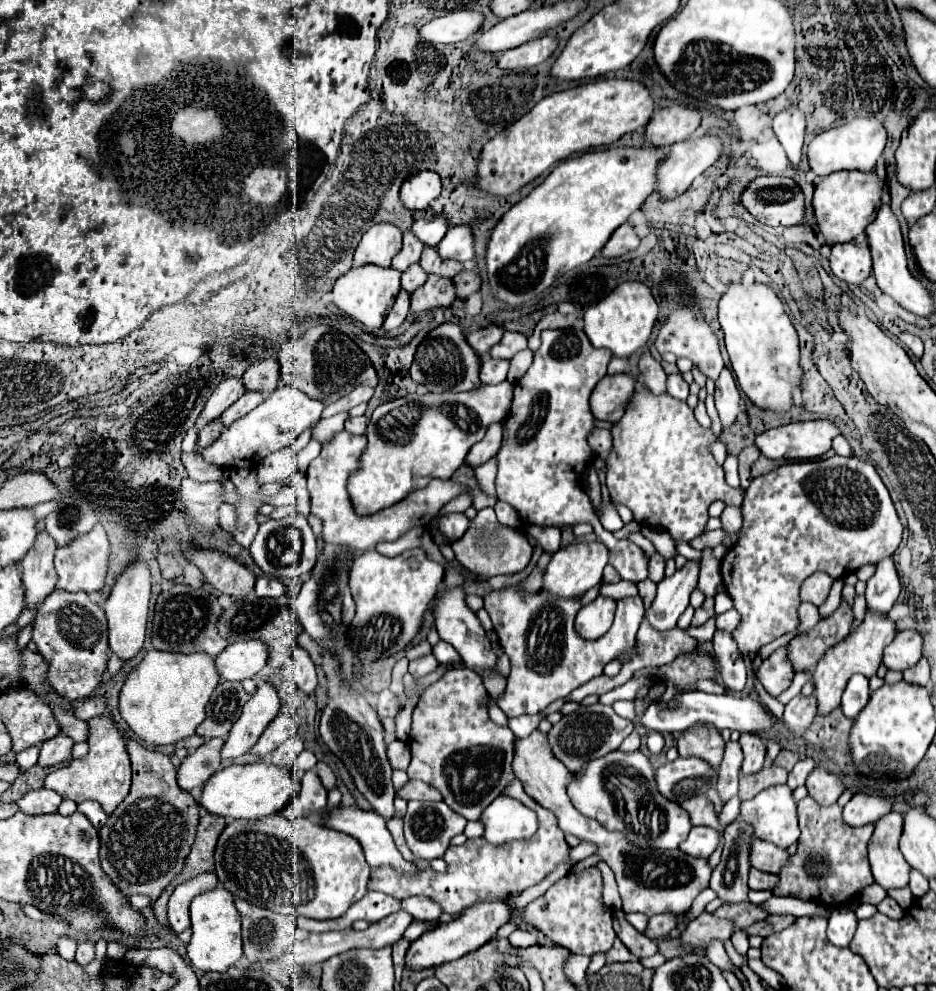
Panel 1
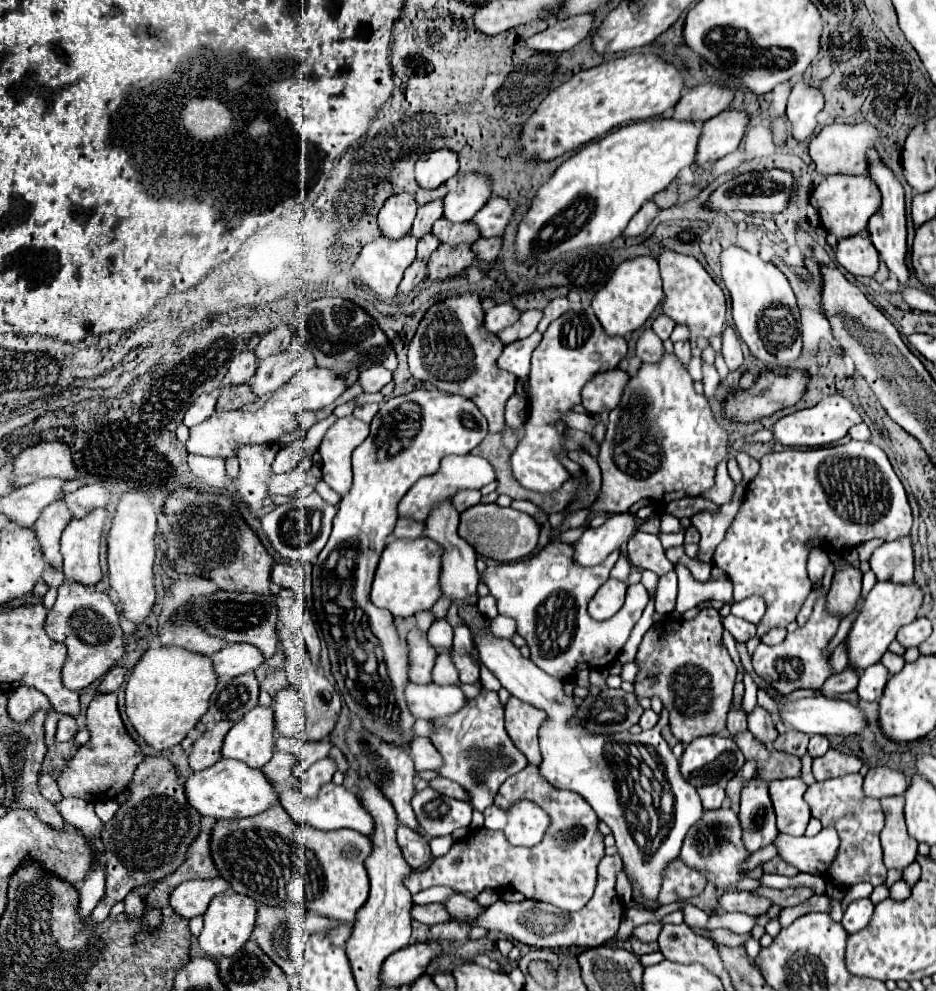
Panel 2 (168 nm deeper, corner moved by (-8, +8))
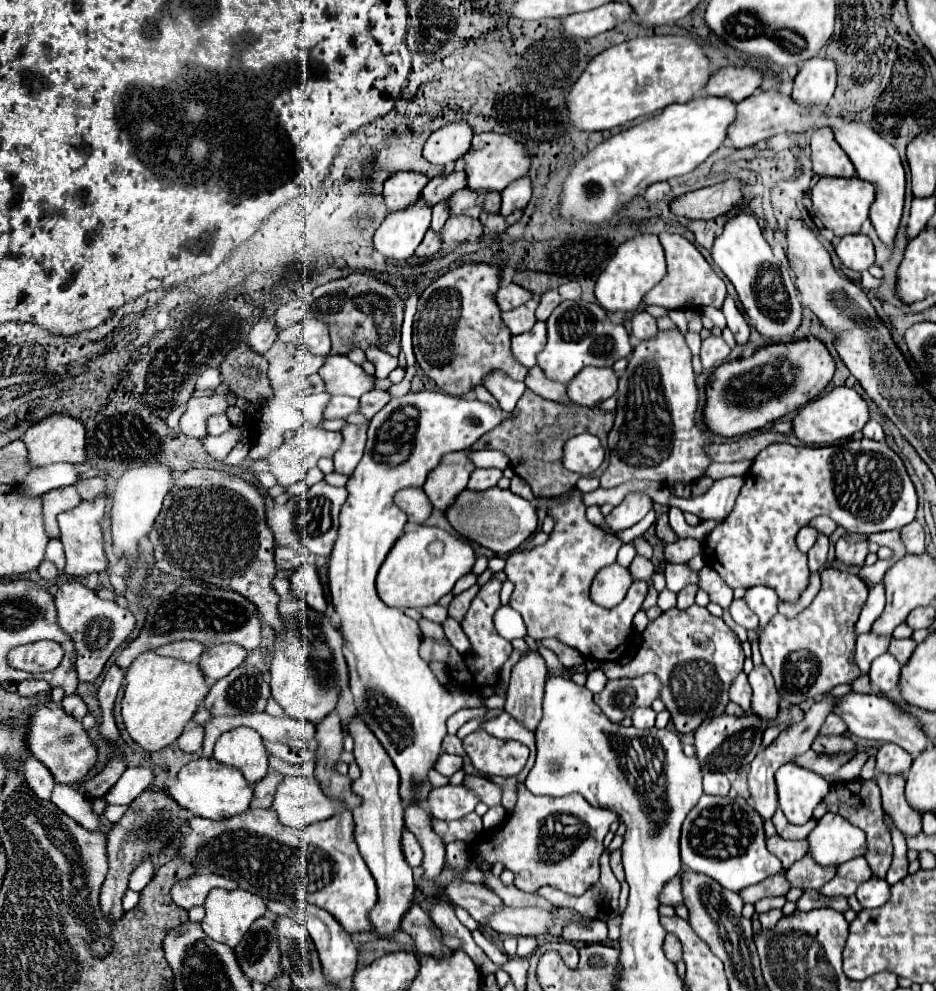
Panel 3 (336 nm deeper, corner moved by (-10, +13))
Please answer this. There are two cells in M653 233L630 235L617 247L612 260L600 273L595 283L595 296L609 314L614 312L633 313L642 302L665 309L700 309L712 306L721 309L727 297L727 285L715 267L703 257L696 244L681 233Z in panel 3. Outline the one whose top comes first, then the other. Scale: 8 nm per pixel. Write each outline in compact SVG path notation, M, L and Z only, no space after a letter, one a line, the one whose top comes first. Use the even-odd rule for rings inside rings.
M658 231L658 238L665 251L667 263L666 275L660 283L652 287L647 295L644 295L643 303L656 305L665 309L700 309L702 306L712 306L721 309L727 297L727 285L723 277L716 273L715 267L703 257L696 244L691 243L681 233L664 233Z
M658 232L638 235L632 233L627 240L620 243L612 260L596 280L594 293L597 304L609 314L617 311L629 314L635 312L642 304L644 295L666 275L666 269L665 251L658 238Z

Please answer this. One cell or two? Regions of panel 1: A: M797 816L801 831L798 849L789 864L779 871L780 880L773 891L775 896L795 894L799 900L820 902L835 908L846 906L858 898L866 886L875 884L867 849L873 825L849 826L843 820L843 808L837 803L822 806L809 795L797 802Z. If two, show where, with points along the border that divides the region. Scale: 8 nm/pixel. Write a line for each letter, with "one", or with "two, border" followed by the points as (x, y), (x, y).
A: one

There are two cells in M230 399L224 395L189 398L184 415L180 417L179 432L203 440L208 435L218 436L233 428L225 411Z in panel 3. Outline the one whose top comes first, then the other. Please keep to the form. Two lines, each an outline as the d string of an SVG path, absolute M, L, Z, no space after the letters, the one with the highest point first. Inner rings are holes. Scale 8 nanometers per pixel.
M224 395L189 398L186 411L180 417L178 431L198 440L205 439L208 436L207 419L211 418L211 415L225 414L230 403L230 399Z
M226 414L211 415L211 418L207 419L207 433L210 436L218 436L224 434L233 428Z

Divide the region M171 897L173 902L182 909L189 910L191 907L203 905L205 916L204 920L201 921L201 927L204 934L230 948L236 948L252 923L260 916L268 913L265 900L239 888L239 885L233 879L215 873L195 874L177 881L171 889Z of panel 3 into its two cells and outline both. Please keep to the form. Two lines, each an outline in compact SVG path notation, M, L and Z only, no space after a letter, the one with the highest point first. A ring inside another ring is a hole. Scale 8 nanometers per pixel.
M215 873L195 874L177 881L171 889L171 897L176 905L189 910L204 905L208 893L215 888L233 890L239 885L233 879Z
M215 888L208 893L204 902L205 916L201 921L201 927L208 938L225 944L230 948L236 948L245 933L248 932L252 923L260 916L268 913L265 900L258 895L254 895L245 889L237 888L233 890Z

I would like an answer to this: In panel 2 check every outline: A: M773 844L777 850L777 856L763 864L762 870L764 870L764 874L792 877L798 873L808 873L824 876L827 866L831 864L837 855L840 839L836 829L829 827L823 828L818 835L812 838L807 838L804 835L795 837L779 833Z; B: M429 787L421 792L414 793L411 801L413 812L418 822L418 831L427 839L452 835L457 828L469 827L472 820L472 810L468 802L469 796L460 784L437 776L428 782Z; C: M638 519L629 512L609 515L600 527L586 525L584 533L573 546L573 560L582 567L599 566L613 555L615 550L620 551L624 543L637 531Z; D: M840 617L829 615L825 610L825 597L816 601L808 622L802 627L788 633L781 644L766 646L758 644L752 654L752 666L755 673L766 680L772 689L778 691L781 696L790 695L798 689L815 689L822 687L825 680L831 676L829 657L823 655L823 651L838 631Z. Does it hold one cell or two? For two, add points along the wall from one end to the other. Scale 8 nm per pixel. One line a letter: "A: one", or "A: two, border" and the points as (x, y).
A: two, border (777, 854), (780, 858), (793, 865), (799, 872)
B: two, border (428, 787), (432, 787), (450, 797), (467, 801)
C: one
D: one

